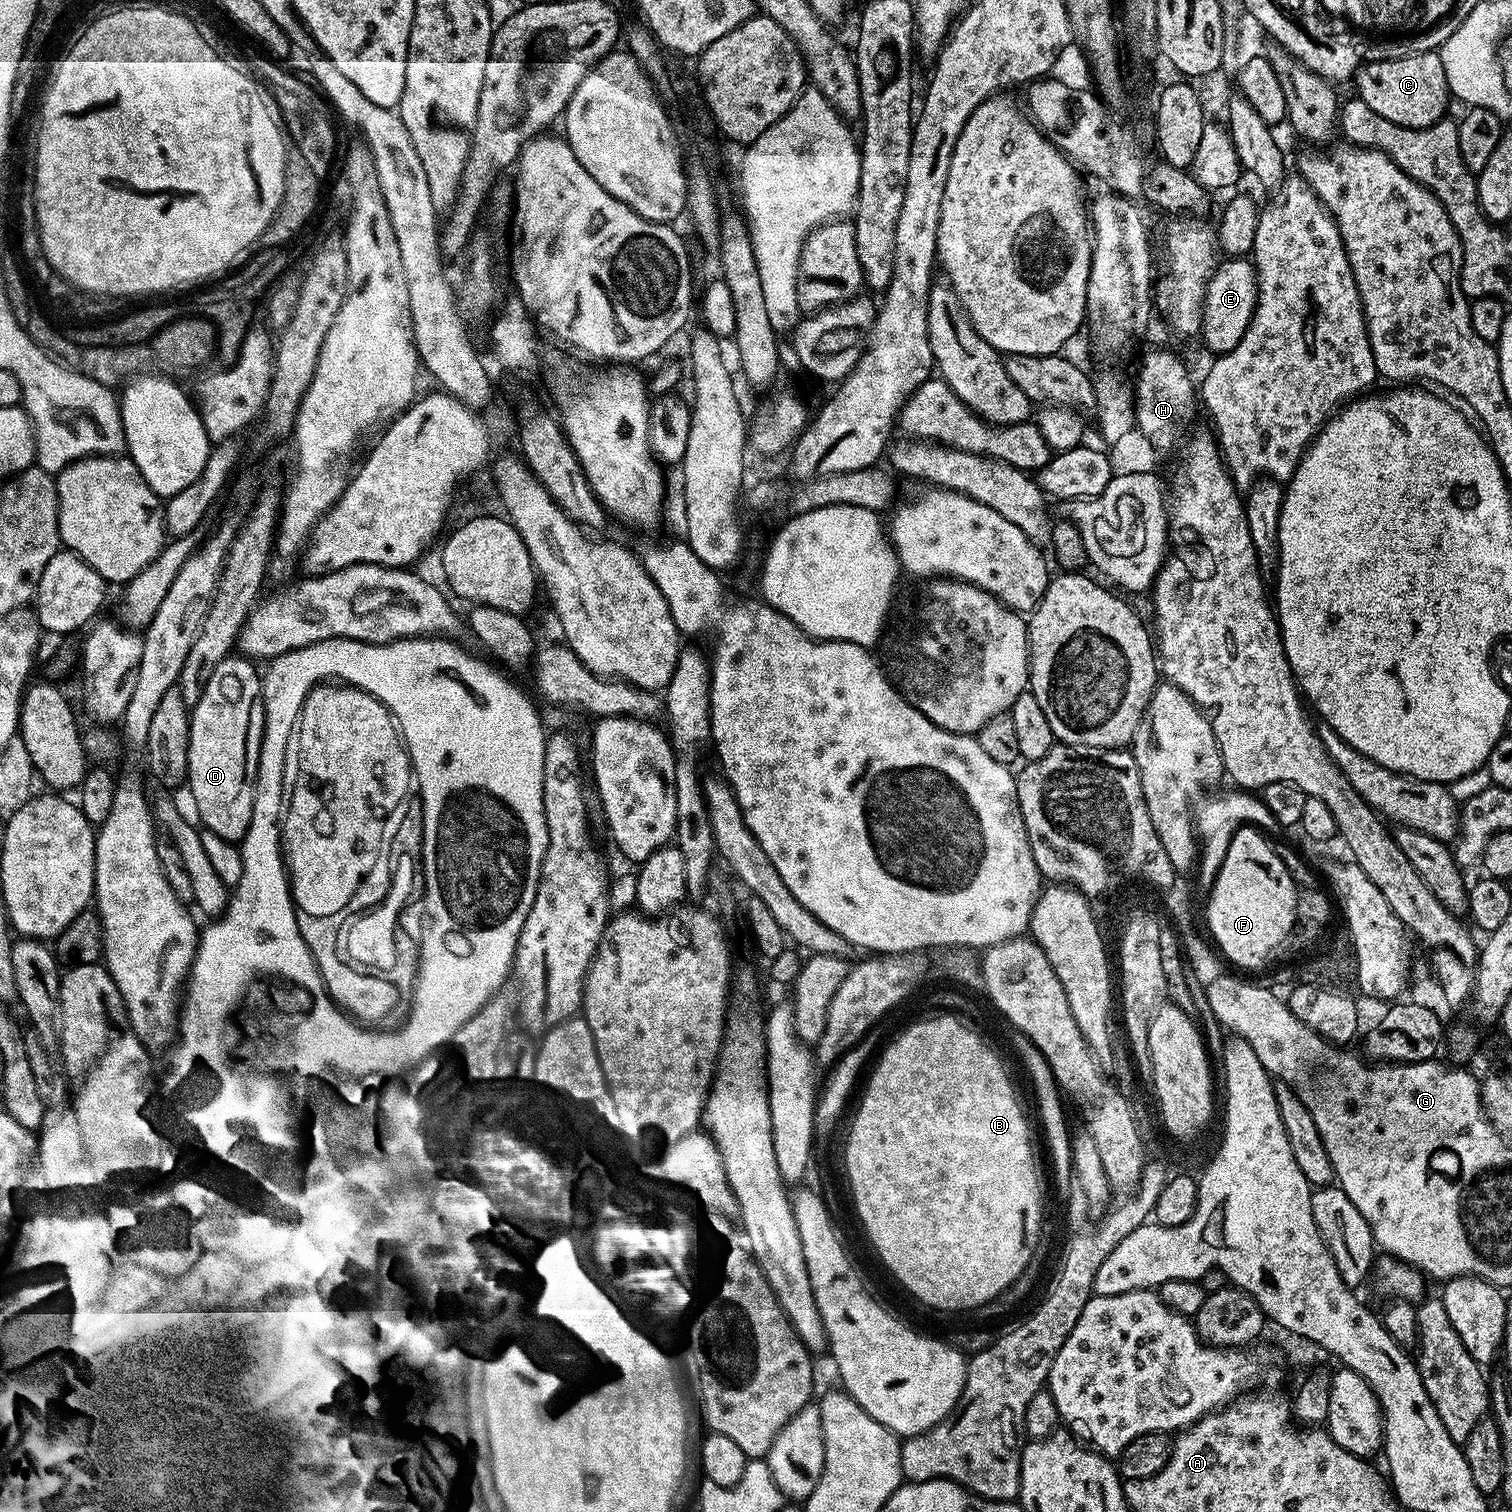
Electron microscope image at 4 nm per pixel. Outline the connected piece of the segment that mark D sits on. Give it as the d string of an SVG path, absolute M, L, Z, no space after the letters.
M230 654L218 662L218 670L210 674L202 698L190 710L188 722L188 779L186 785L198 802L200 823L220 838L233 842L243 840L250 826L250 814L254 806L256 774L260 770L260 743L264 737L264 693L262 676L251 659L240 654Z

